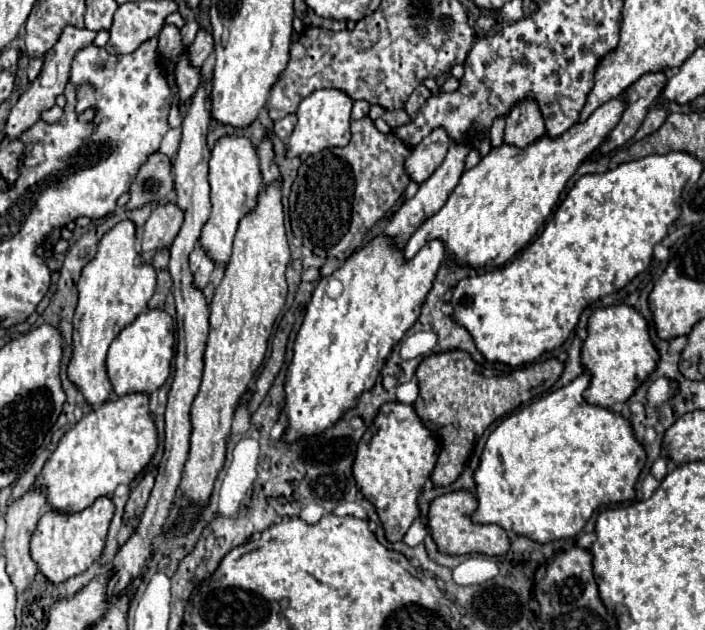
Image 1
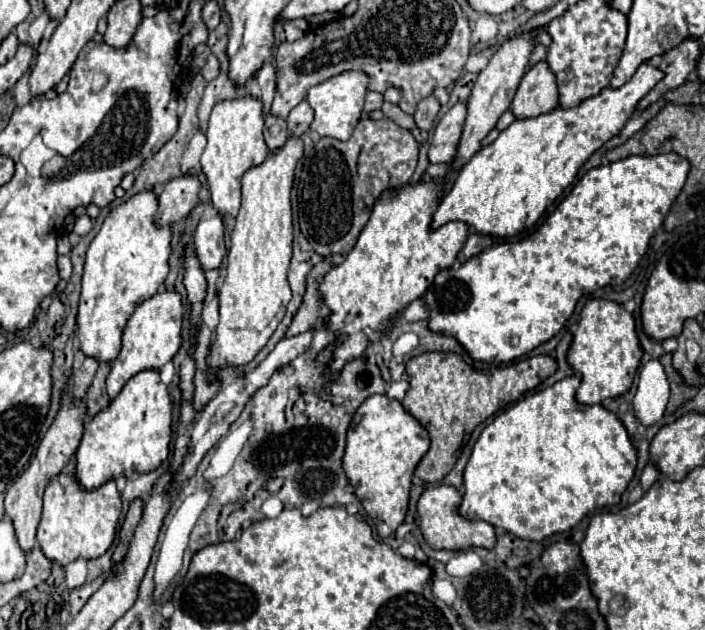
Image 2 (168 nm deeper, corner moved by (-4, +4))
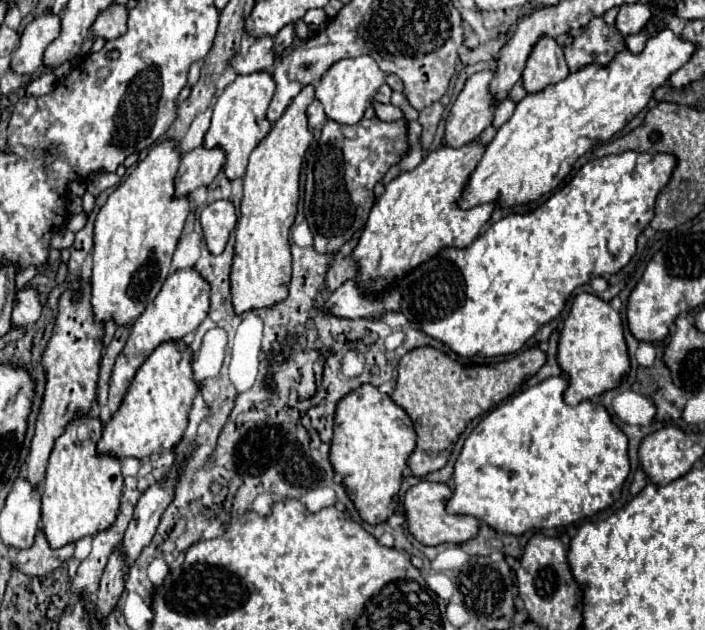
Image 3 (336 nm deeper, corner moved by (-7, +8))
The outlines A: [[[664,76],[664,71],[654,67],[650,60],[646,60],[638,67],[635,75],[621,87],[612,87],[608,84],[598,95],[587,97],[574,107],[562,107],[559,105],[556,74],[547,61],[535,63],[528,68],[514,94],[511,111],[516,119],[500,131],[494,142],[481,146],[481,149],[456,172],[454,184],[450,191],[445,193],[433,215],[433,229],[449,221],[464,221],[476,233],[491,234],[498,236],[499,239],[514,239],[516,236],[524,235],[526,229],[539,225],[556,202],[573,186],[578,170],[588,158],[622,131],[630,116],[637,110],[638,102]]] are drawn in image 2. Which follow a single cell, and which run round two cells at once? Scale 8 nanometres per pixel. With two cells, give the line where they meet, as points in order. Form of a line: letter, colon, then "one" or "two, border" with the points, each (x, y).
A: two, border (558, 105), (547, 112), (535, 116), (516, 118)

